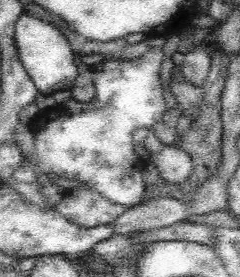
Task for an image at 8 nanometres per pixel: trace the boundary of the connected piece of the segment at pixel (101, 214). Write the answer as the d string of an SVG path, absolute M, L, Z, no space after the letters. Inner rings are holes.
M86 186L66 191L55 208L67 220L85 228L112 224L128 209L123 205L111 203L103 195Z

